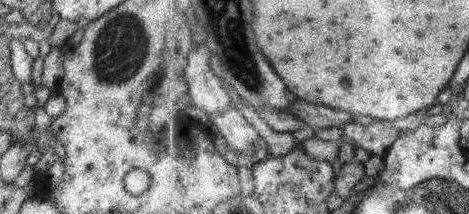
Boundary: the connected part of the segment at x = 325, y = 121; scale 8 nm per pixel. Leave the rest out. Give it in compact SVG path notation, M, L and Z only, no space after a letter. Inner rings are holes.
M309 102L291 104L288 112L305 121L315 130L335 127L345 129L351 123L349 112L327 108L327 106L315 106L315 104L309 104Z

